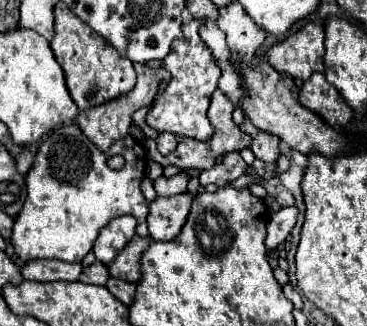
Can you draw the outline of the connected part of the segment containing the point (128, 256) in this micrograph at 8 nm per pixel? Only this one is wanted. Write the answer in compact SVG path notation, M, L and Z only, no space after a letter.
M138 235L128 241L128 245L116 255L112 263L108 263L108 273L114 279L124 279L128 283L136 283L140 279L140 253L150 245L150 239L142 239Z

